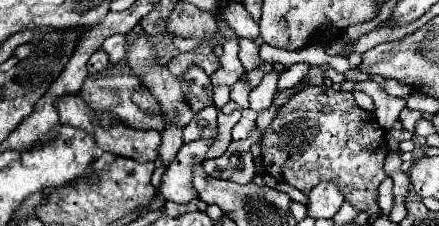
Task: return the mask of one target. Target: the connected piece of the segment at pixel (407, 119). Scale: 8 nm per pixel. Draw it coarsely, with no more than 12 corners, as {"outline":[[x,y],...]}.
{"outline":[[403,108],[399,120],[405,130],[413,132],[413,124],[421,120],[421,112]]}

